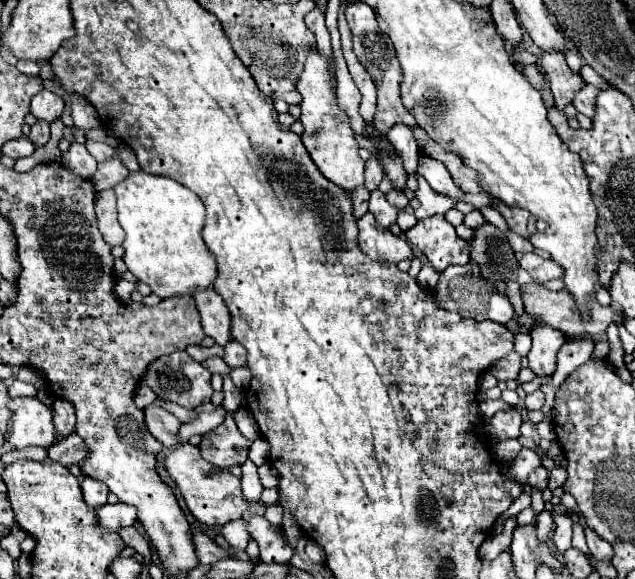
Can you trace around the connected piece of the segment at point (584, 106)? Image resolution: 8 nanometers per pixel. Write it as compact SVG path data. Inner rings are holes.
M584 84L578 92L576 92L576 96L574 96L574 100L572 100L572 104L574 104L574 108L578 110L578 112L582 112L582 114L586 114L588 118L592 118L592 114L594 114L594 96L596 96L596 86L592 86L592 84Z

